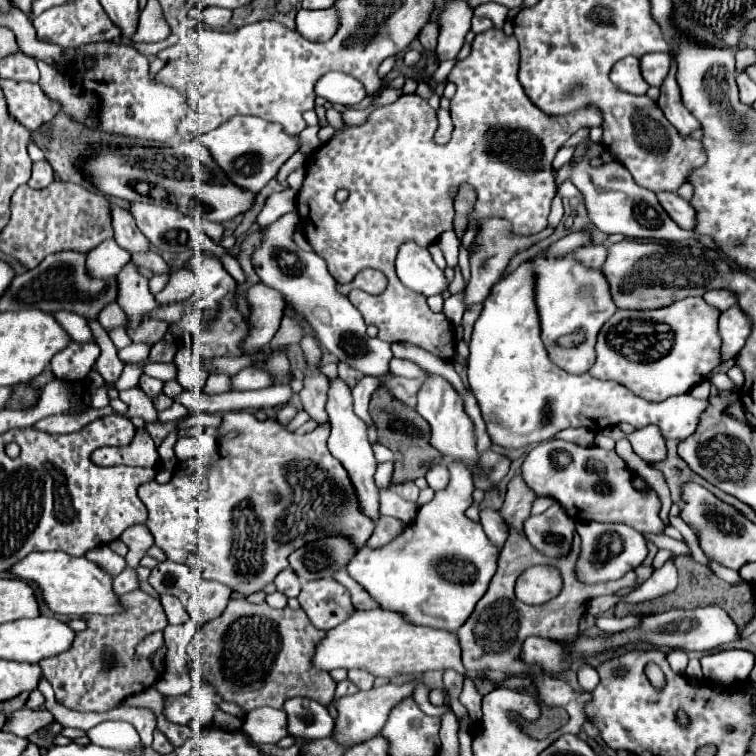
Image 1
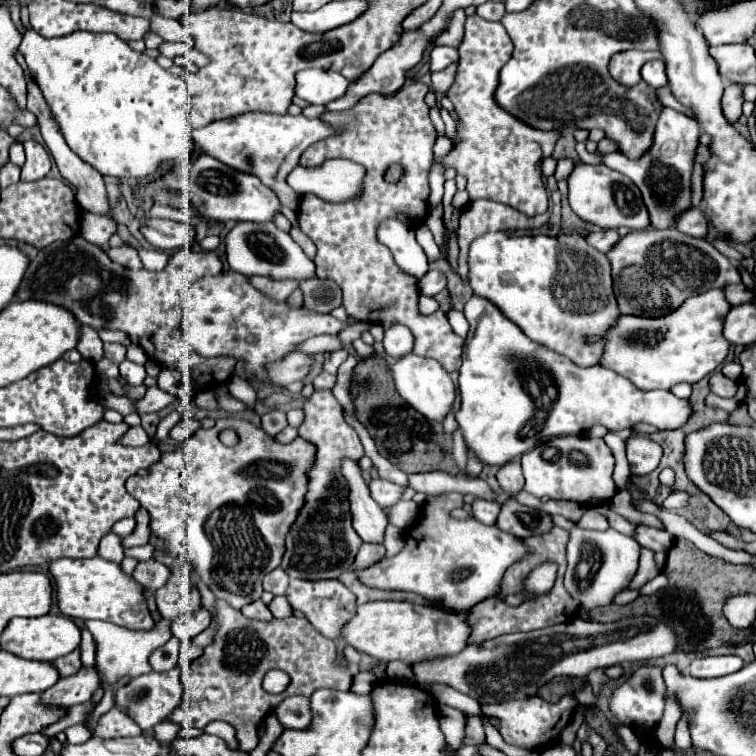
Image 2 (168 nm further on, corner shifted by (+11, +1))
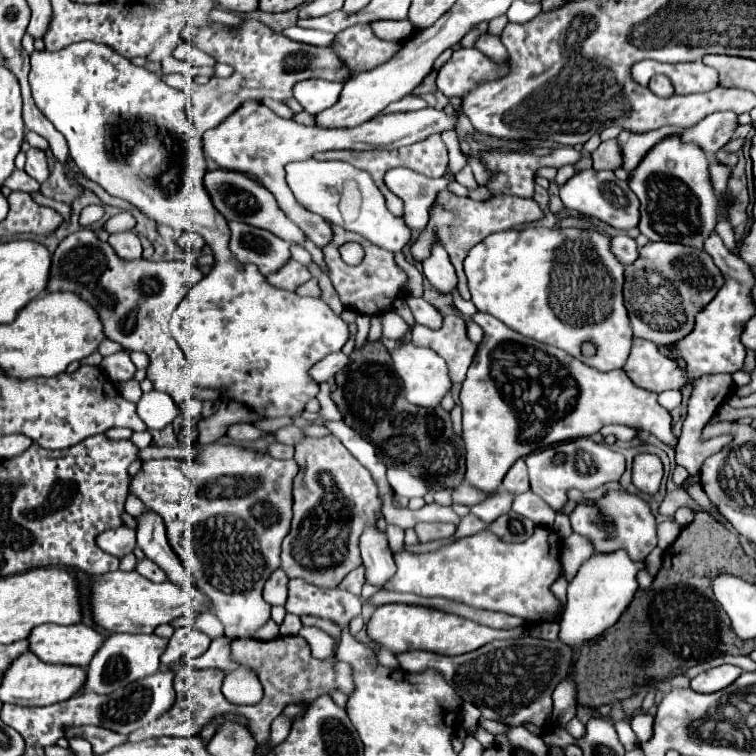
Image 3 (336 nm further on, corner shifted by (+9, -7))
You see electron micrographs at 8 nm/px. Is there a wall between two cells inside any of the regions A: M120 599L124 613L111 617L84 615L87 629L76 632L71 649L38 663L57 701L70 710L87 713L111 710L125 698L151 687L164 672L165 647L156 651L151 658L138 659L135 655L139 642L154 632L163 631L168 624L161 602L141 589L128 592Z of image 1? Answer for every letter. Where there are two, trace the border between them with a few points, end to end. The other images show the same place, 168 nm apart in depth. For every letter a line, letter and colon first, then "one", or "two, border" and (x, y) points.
A: one

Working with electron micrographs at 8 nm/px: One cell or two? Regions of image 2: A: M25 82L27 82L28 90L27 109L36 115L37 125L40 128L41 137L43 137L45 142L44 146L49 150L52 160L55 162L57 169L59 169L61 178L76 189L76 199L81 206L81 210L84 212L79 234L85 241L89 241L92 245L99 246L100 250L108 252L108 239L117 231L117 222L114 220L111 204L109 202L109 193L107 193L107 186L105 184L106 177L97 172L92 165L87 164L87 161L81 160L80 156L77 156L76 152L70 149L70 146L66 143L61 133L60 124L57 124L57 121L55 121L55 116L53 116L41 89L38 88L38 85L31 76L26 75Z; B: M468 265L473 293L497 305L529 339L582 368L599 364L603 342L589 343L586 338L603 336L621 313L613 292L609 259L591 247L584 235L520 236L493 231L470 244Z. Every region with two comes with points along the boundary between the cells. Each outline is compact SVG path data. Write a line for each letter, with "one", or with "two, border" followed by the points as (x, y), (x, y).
A: two, border (84, 213), (86, 211), (113, 218)
B: one

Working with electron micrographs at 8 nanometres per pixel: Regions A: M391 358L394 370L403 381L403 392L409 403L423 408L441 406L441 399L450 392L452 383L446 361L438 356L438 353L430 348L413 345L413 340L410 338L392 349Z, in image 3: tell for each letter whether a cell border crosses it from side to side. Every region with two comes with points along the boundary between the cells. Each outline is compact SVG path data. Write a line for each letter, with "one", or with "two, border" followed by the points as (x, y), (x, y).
A: one

